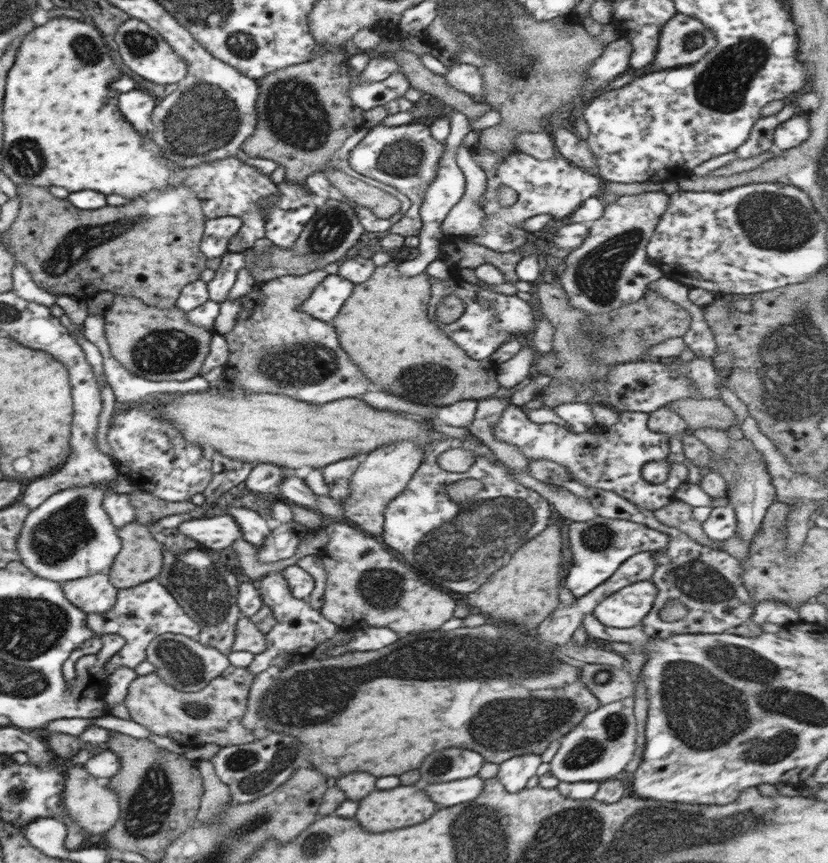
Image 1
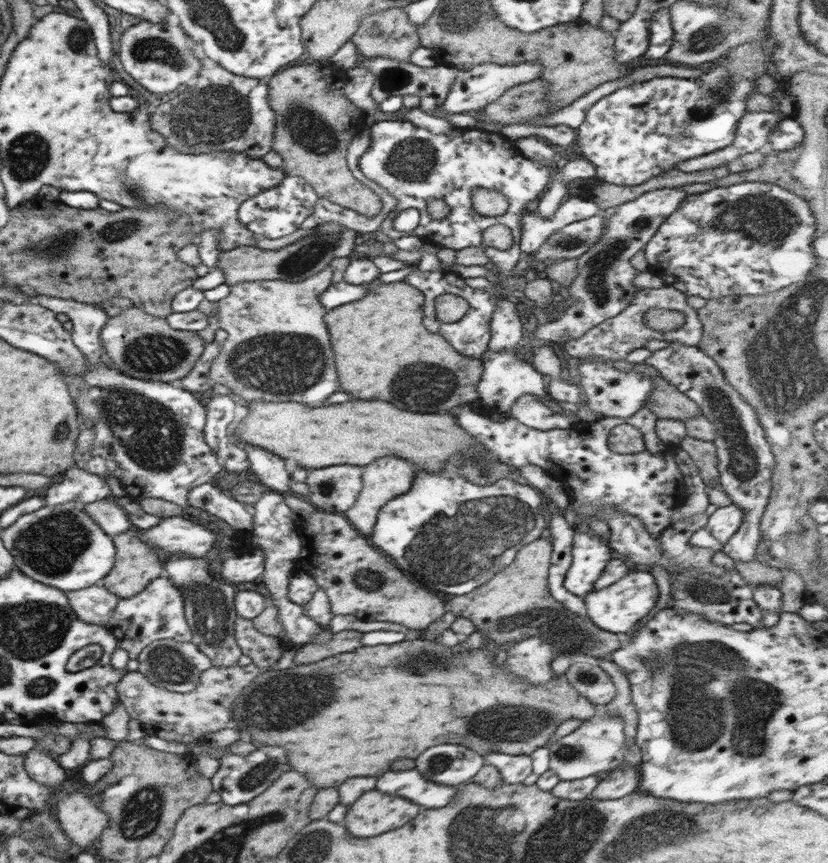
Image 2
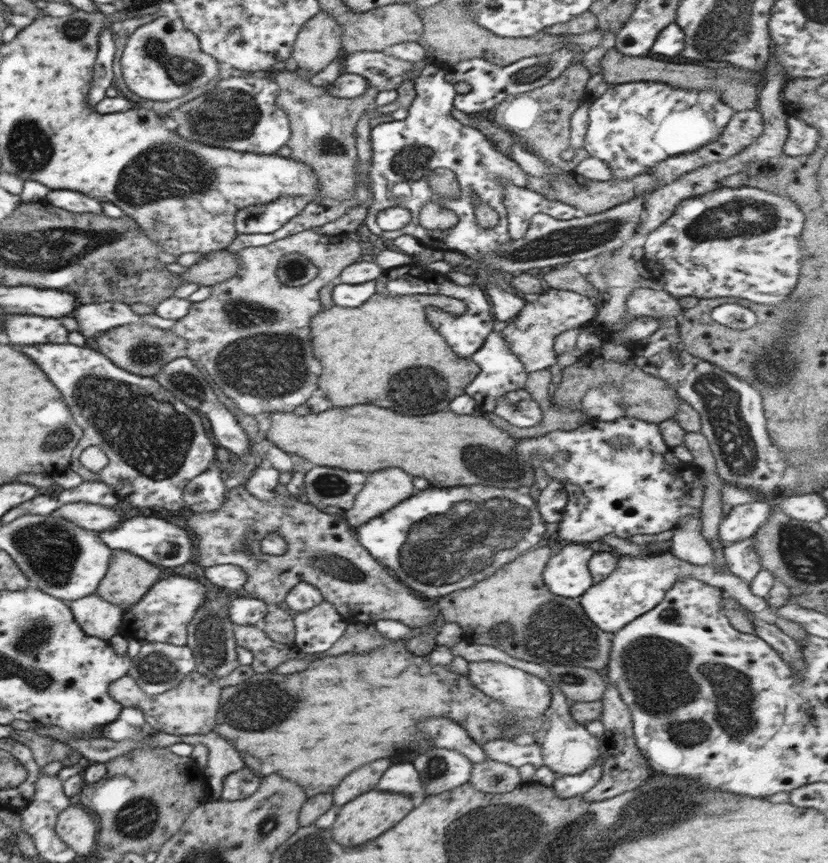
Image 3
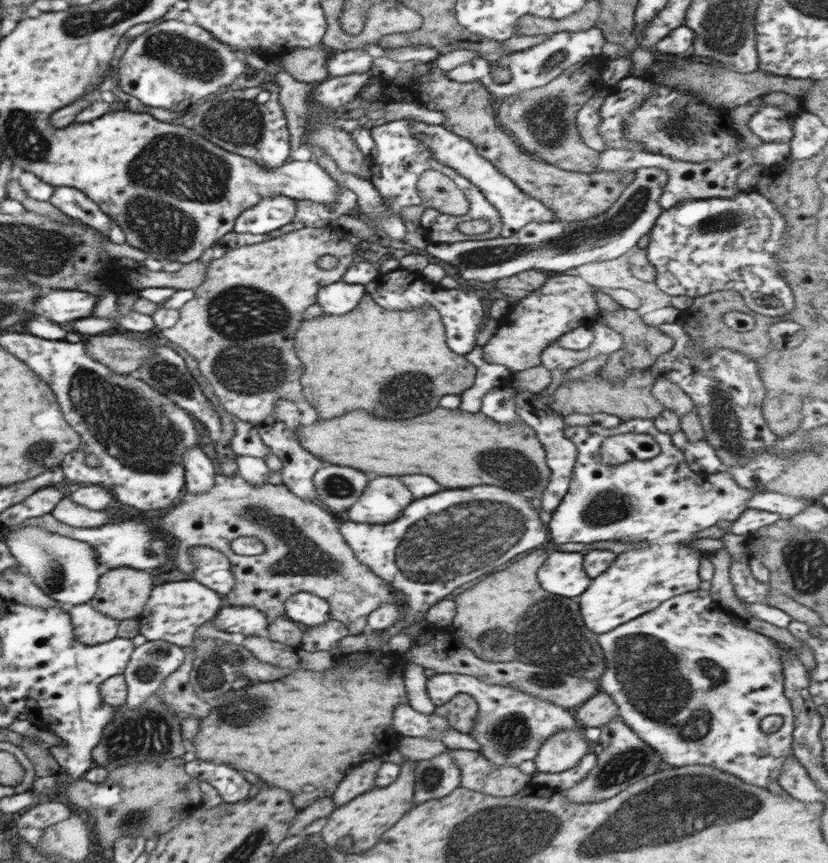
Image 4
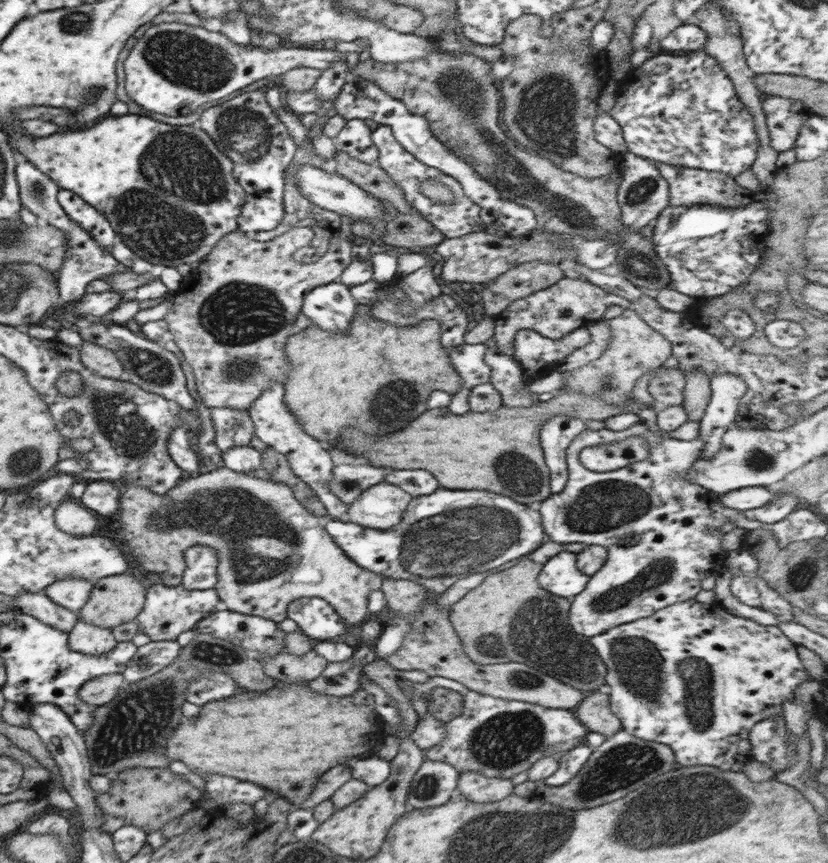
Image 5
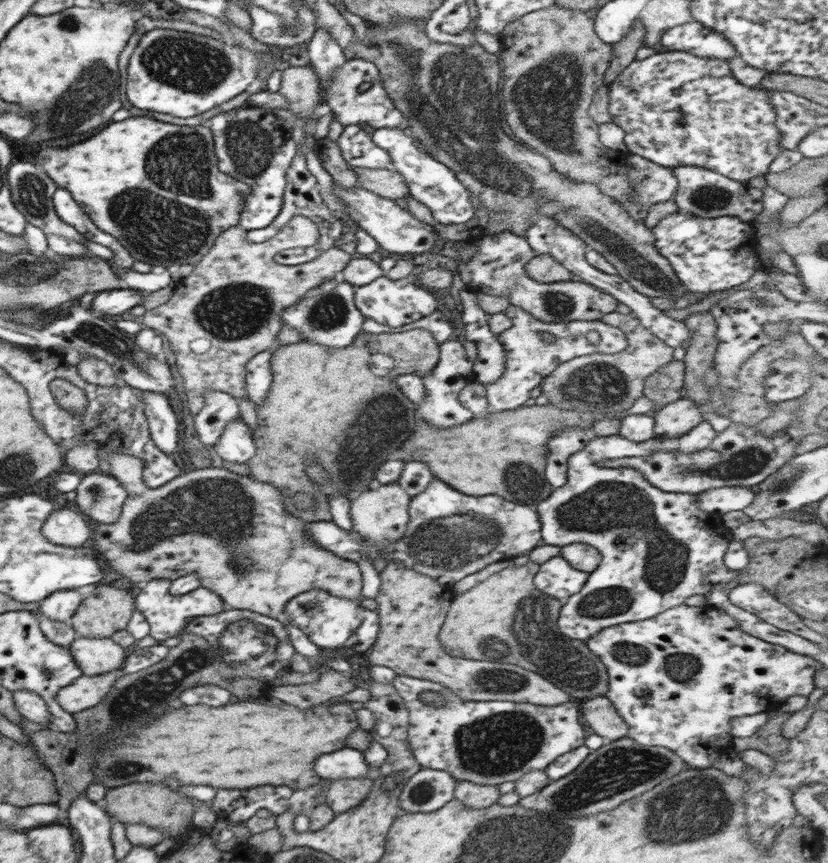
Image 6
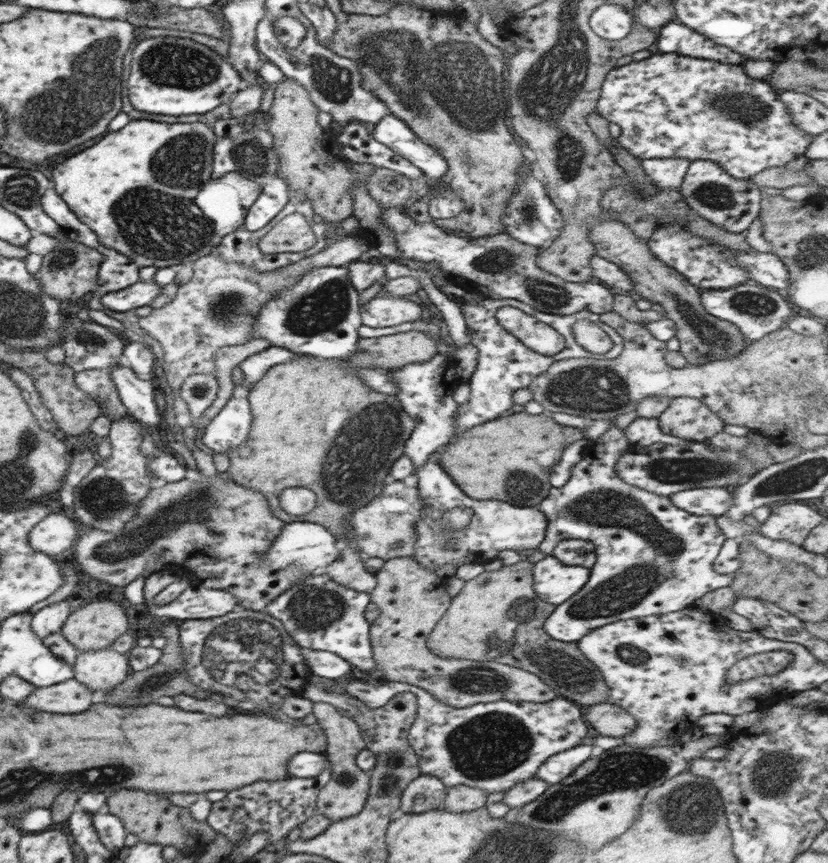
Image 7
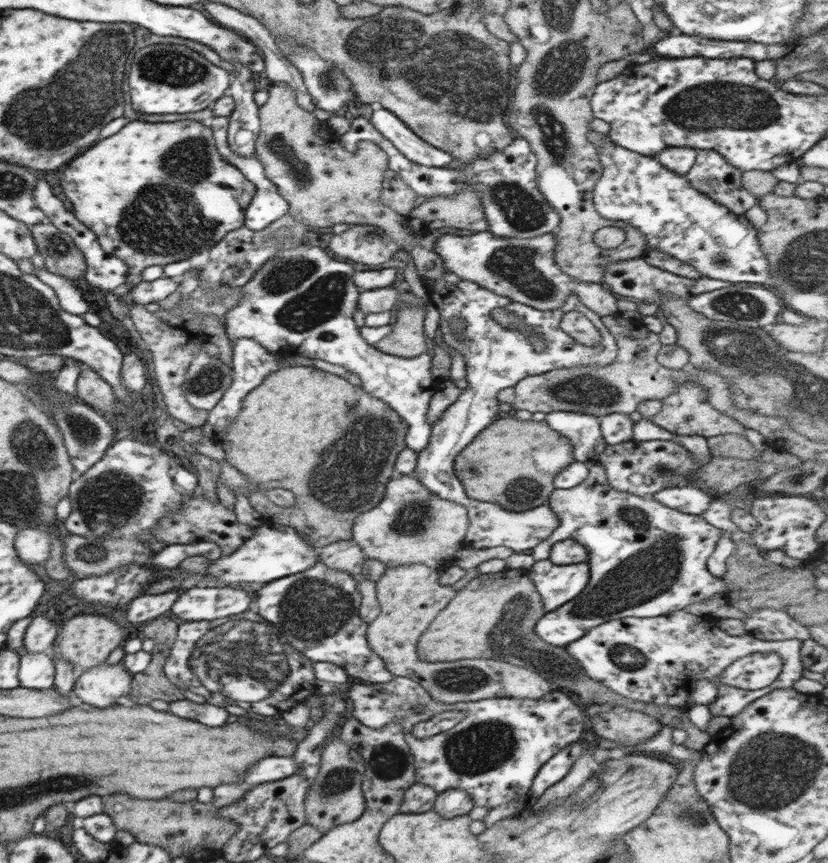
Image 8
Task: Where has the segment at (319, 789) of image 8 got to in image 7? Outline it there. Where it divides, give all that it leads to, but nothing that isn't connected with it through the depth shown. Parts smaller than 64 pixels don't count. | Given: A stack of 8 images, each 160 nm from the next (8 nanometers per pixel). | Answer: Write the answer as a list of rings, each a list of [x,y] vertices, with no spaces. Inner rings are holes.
[[[313,703],[313,716],[324,730],[326,738],[324,754],[329,759],[331,767],[333,767],[329,771],[330,778],[320,788],[314,803],[318,812],[325,818],[329,818],[329,823],[331,824],[341,818],[357,814],[364,807],[369,794],[370,776],[369,773],[359,770],[353,762],[355,755],[364,748],[357,724],[328,703]]]

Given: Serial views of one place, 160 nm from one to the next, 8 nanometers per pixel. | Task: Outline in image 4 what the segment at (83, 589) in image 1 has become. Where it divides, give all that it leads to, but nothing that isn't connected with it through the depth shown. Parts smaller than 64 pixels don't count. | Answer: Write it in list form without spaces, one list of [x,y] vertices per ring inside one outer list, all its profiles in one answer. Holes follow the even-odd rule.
[[[88,602],[72,606],[67,613],[77,642],[93,646],[116,637],[118,621],[101,614]]]

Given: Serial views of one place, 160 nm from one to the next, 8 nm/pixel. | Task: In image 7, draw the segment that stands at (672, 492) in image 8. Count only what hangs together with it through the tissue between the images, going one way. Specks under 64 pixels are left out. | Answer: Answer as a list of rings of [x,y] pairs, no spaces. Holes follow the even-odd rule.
[[[707,487],[681,490],[670,494],[668,499],[673,506],[695,516],[721,516],[731,502],[732,493],[725,487]]]

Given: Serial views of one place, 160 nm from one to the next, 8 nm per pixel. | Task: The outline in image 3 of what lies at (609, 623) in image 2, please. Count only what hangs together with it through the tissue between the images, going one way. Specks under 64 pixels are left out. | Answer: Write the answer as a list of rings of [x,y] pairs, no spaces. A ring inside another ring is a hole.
[[[671,552],[637,556],[621,555],[621,558],[618,557],[615,570],[603,580],[593,583],[576,600],[579,600],[583,612],[599,630],[611,633],[616,633],[634,618],[657,606],[665,593],[680,578],[697,578],[711,587],[717,587],[726,594],[726,597],[735,600],[742,608],[750,612],[763,612],[768,607],[764,599],[753,596],[749,585],[738,576],[731,574],[728,569],[724,572],[716,572],[713,562],[714,560],[710,564],[699,567],[675,558]]]

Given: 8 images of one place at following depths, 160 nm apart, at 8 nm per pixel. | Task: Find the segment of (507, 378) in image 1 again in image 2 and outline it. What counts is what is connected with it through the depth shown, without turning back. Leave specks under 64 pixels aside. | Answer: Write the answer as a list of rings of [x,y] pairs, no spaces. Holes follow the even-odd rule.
[[[679,187],[650,190],[640,194],[635,201],[625,202],[608,211],[601,238],[587,252],[576,258],[578,274],[563,293],[573,298],[575,303],[571,303],[571,306],[563,310],[555,322],[547,321],[532,326],[516,348],[517,359],[515,360],[523,360],[529,364],[533,341],[539,340],[555,346],[560,342],[561,336],[570,339],[579,338],[593,326],[598,326],[607,318],[612,318],[621,310],[625,310],[635,298],[637,289],[633,287],[633,278],[639,273],[631,267],[629,258],[637,250],[644,248],[657,227],[678,207],[685,195],[685,191],[680,190]]]

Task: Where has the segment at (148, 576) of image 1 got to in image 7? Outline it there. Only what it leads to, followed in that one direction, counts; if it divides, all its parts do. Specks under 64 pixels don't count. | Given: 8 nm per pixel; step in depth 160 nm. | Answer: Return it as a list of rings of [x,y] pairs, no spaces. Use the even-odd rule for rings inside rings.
[[[113,600],[89,602],[81,608],[73,607],[60,633],[81,652],[107,648],[129,626],[123,608]]]

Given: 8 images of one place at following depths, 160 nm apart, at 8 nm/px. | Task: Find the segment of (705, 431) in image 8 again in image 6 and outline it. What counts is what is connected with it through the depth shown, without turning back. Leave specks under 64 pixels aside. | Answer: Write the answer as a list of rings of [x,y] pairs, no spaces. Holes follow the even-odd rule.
[[[685,396],[679,397],[651,413],[653,433],[664,438],[677,438],[695,429],[703,421],[703,408]]]

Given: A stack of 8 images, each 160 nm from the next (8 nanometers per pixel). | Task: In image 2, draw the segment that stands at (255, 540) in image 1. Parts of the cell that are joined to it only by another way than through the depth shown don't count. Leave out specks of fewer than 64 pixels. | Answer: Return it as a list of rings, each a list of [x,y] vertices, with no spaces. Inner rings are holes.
[[[213,482],[191,487],[186,499],[191,508],[205,510],[233,527],[235,532],[240,533],[236,536],[244,534],[251,536],[252,513],[248,506],[221,493],[221,489],[216,487]]]

